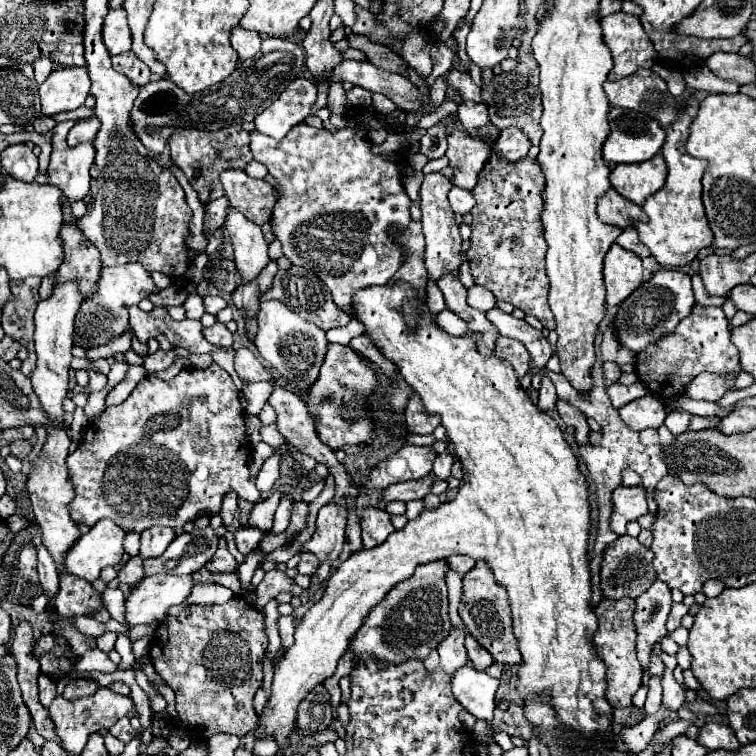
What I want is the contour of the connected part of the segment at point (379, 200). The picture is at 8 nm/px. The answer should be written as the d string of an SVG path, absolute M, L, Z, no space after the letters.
M350 109L348 113L348 125L346 129L336 129L336 131L328 131L328 129L314 129L306 123L302 125L296 125L294 129L290 129L290 133L282 139L282 141L276 141L272 137L266 137L258 131L252 131L250 133L250 149L252 149L252 155L256 161L260 161L262 165L266 165L268 173L272 177L276 177L278 185L280 185L280 199L276 201L276 207L274 207L274 235L282 241L282 253L284 257L288 257L294 265L298 267L304 267L308 271L312 271L314 275L318 275L326 285L328 289L332 291L332 297L336 301L336 305L340 309L344 309L346 313L352 313L352 307L350 307L350 299L352 295L356 293L356 289L360 287L370 287L370 285L384 285L392 279L392 275L402 267L402 261L404 261L404 245L398 245L398 239L394 239L390 235L390 225L398 227L398 229L404 229L408 227L410 223L410 205L412 205L412 199L406 195L404 191L404 185L402 185L402 177L404 177L404 165L402 165L402 155L400 153L394 153L394 155L376 155L372 153L372 141L368 137L370 133L370 125L368 125L368 111L366 109Z

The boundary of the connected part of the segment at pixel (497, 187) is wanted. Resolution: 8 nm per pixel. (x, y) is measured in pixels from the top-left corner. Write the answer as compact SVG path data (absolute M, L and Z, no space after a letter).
M494 153L486 169L482 169L478 183L472 189L472 195L476 199L476 205L470 211L474 217L474 223L470 225L472 237L470 237L468 261L470 261L470 269L476 285L490 289L496 299L510 301L526 315L534 315L546 329L554 329L556 327L554 317L546 301L548 297L546 293L548 281L546 281L546 267L544 267L546 241L542 237L542 223L538 221L538 213L542 211L542 169L538 169L538 161L524 157L522 161L508 163Z

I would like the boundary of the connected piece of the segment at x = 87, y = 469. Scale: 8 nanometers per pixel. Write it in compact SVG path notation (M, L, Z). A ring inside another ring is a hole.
M214 363L208 369L188 367L170 381L144 377L126 401L106 407L98 419L88 423L78 449L66 457L74 485L70 517L88 527L108 517L126 533L142 533L154 525L182 529L200 515L216 515L228 491L236 491L240 499L256 503L260 491L248 467L250 453L252 443L246 435L238 389L220 365Z

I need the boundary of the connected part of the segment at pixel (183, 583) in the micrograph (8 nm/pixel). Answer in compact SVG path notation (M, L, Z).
M154 575L144 577L134 593L126 597L126 621L130 627L139 624L158 627L166 617L168 609L174 605L184 605L192 593L192 587L200 585L192 575Z

